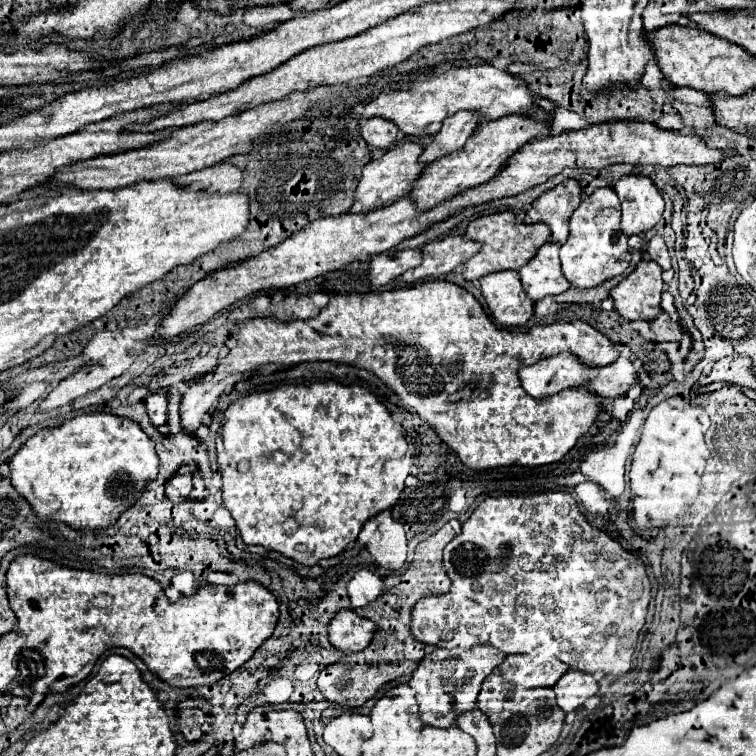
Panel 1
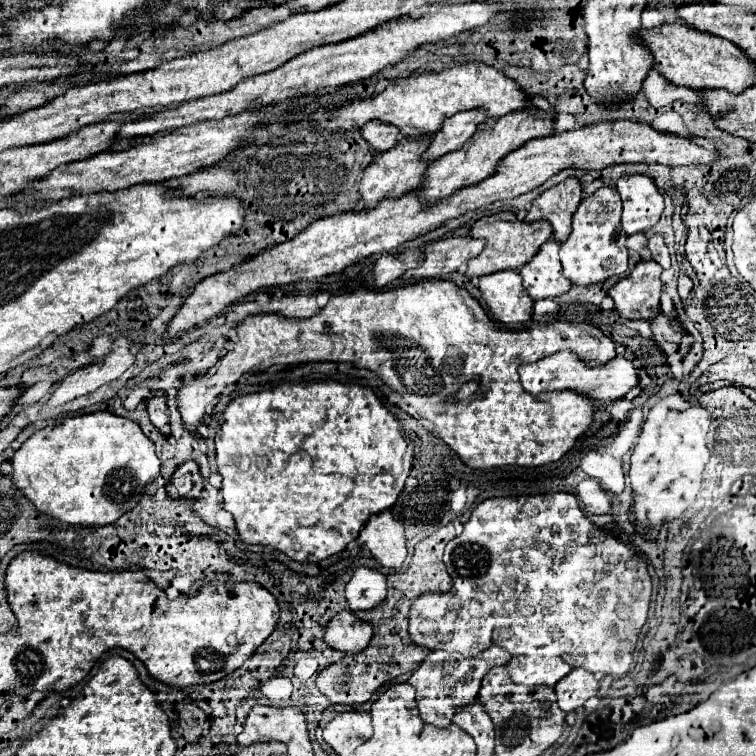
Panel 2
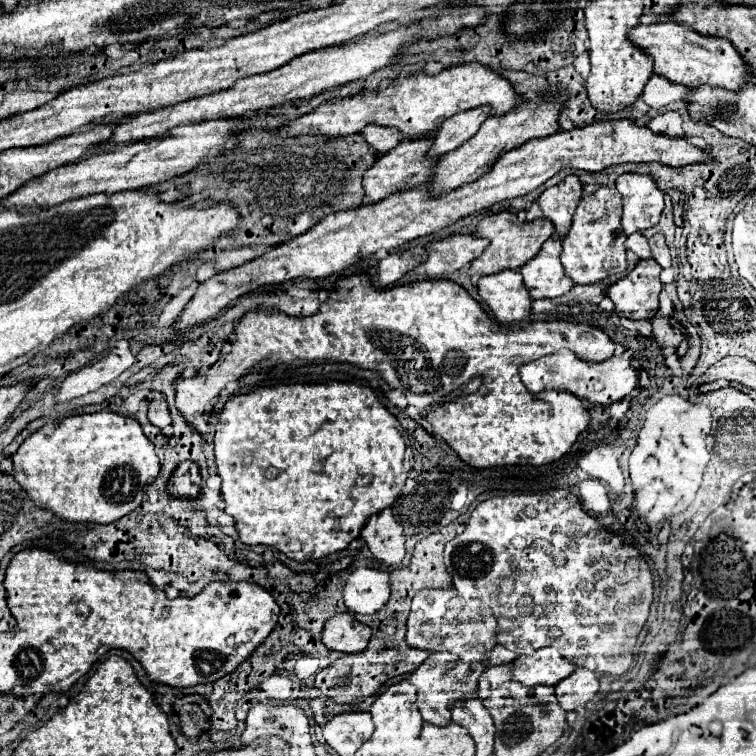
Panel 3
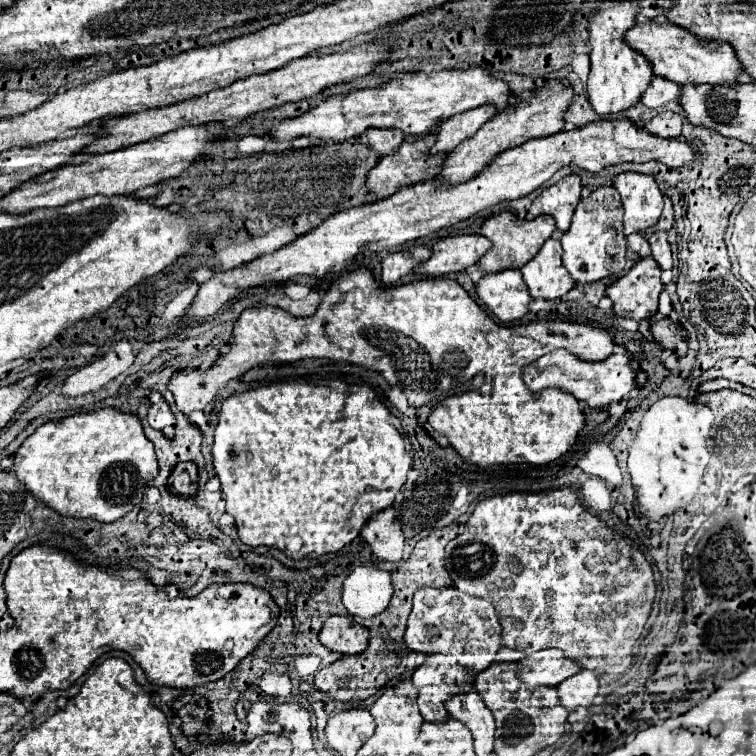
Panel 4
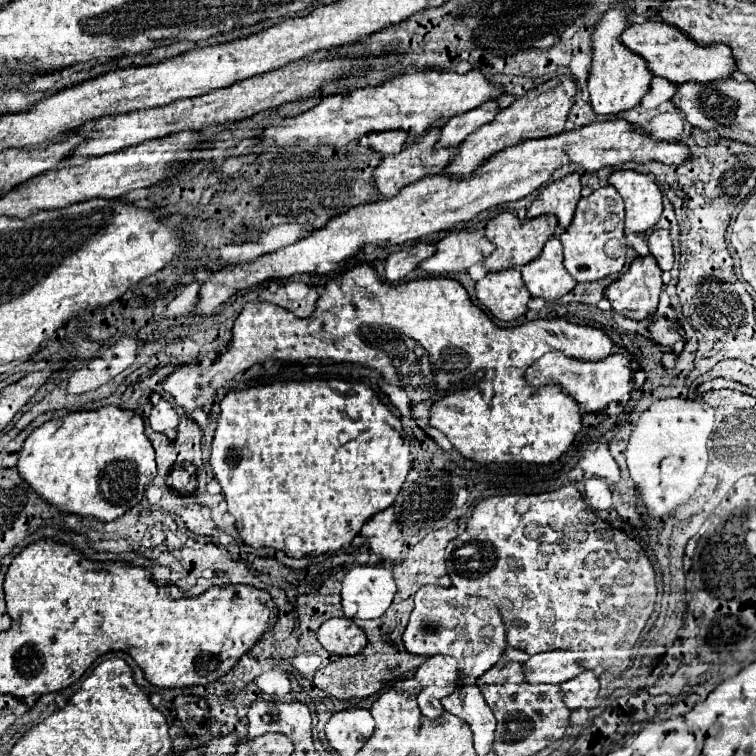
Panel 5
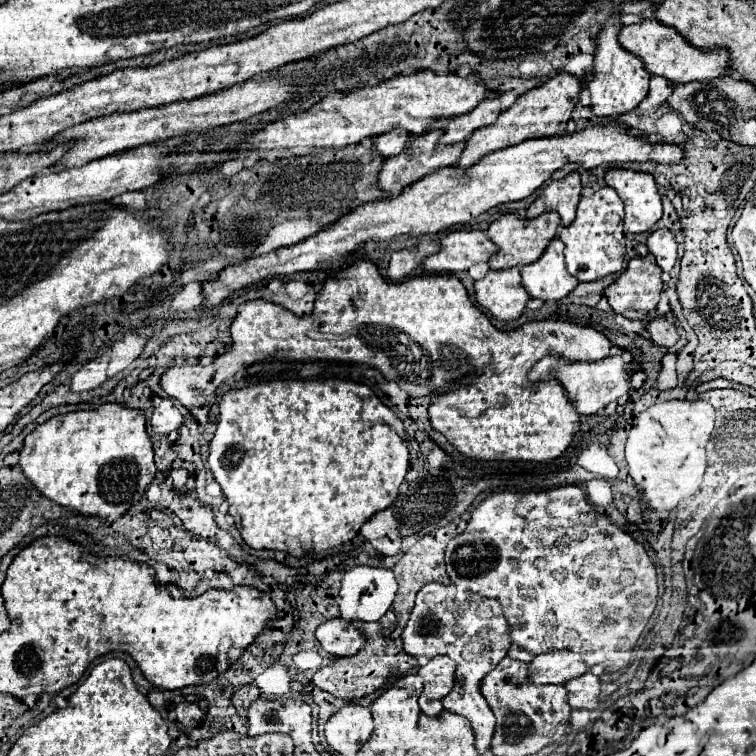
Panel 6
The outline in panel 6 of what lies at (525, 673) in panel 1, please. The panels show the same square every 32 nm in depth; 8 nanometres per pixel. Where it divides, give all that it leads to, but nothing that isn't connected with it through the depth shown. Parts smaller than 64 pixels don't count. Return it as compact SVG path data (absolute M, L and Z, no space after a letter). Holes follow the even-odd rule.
M568 650L538 654L528 662L528 678L534 684L564 684L584 672L588 666Z

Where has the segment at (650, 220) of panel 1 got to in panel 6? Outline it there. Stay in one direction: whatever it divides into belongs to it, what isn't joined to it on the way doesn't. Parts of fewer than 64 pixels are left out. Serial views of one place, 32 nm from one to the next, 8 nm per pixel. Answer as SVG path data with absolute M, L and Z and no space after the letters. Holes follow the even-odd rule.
M610 170L606 184L612 186L624 202L624 232L648 232L662 218L662 196L652 174L634 170Z

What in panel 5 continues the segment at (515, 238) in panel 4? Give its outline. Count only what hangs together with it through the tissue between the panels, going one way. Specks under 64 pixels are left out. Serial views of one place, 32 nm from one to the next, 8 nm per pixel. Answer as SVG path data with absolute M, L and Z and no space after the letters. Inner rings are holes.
M502 212L500 216L492 218L486 224L484 234L486 234L486 238L492 240L492 244L496 244L496 250L484 260L486 270L488 272L500 272L500 270L528 264L530 260L534 260L540 254L544 242L556 234L556 226L558 226L558 220L552 214L544 214L544 216L532 218L532 220L520 220L518 216L510 214L510 212Z

